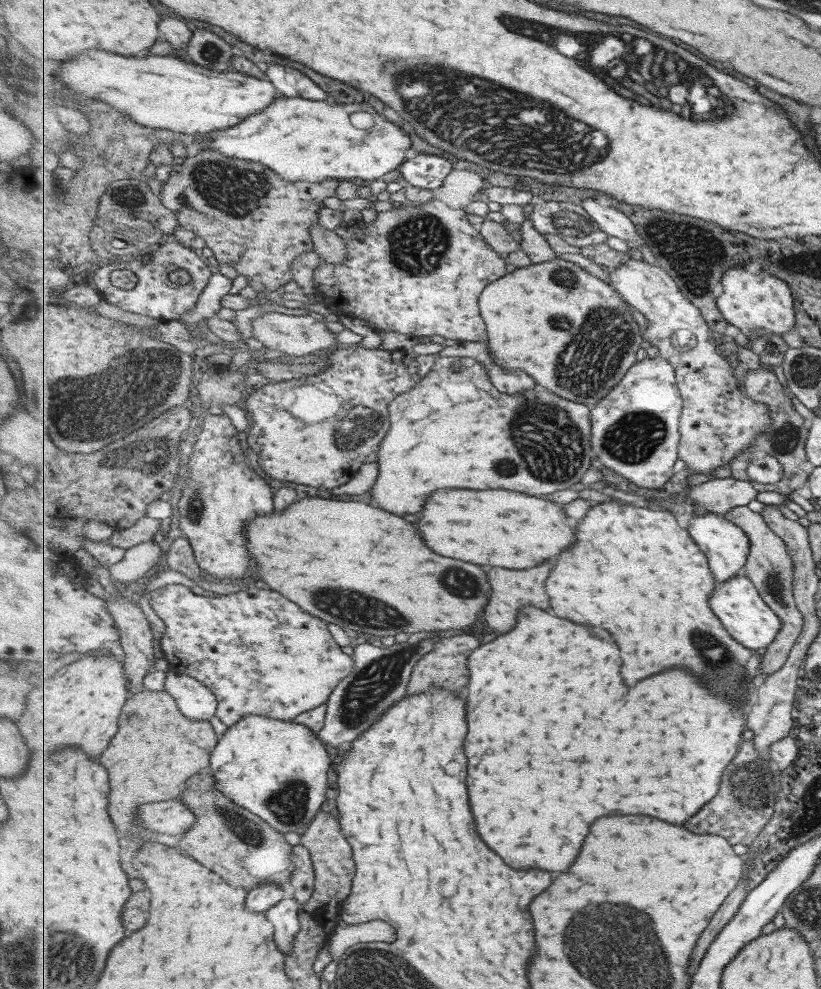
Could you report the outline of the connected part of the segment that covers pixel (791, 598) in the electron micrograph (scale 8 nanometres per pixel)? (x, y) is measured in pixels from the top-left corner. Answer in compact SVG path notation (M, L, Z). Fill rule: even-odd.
M747 506L735 507L727 515L727 520L733 524L740 525L748 533L752 541L752 550L748 558L748 564L743 573L755 584L763 600L775 611L775 614L782 620L783 628L777 634L775 642L766 649L764 660L761 663L760 671L771 675L779 671L787 662L787 657L791 654L791 649L795 646L795 641L801 634L803 619L801 611L797 608L795 590L795 563L793 557L787 549L785 541L779 537L769 526L764 516L757 512L751 512Z

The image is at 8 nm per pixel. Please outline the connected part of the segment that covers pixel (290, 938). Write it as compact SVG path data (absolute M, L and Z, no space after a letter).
M289 893L287 898L275 904L275 908L267 912L267 918L273 922L275 932L277 932L277 944L285 955L293 952L295 936L300 932L301 906L302 904Z

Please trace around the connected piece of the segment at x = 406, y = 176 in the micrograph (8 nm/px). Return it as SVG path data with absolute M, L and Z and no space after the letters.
M419 152L416 157L405 159L400 176L412 187L437 190L443 187L445 177L453 170L453 164L439 155Z

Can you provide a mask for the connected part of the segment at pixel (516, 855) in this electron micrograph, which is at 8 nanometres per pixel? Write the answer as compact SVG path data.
M531 606L521 610L517 628L513 632L503 634L491 644L481 646L469 658L469 672L473 672L469 682L469 696L467 696L469 740L465 744L465 752L469 752L469 796L473 804L473 814L477 816L477 830L481 832L481 838L503 860L509 860L513 868L517 870L541 868L547 872L567 872L575 864L577 856L581 854L581 848L587 836L591 834L591 826L597 818L615 816L615 814L647 814L667 820L671 824L683 824L719 794L723 770L736 758L743 743L741 734L748 722L747 706L741 708L737 702L729 698L715 696L711 690L699 684L699 680L693 674L685 670L669 670L629 688L621 682L619 676L621 666L623 660L619 658L619 646L615 644L611 634L603 632L601 628L589 628L589 626L575 624L571 620L551 616L549 612Z

